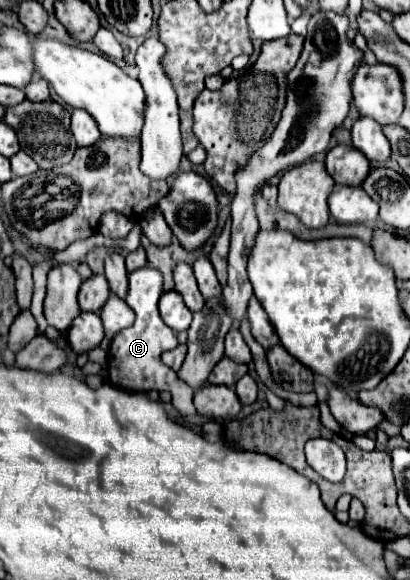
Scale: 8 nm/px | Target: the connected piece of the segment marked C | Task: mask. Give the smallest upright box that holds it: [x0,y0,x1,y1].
[110,267,196,415]

